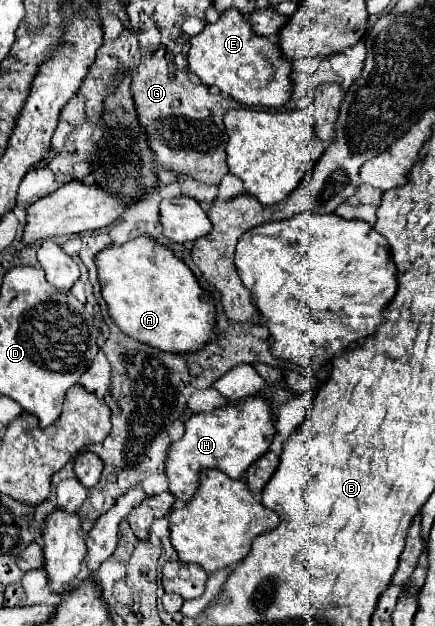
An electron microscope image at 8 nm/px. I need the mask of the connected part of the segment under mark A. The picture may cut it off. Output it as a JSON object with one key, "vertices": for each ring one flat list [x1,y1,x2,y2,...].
{"vertices":[[136,237,122,247,110,245,108,249,100,251,96,265,102,295,108,303,108,313,128,337,134,337,136,341,148,343,150,347,168,353,192,353,206,347,208,341,216,339,216,307,212,295,200,287,194,273,168,247,158,245,150,237]]}

